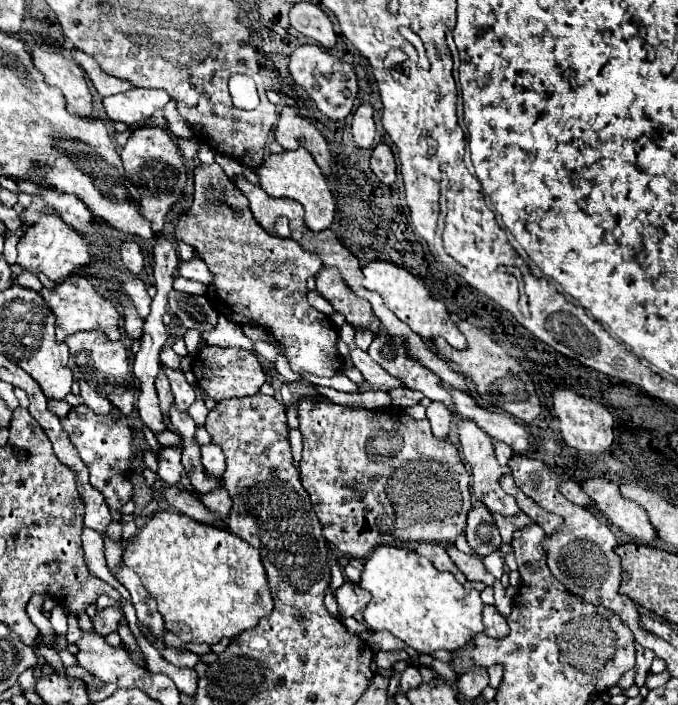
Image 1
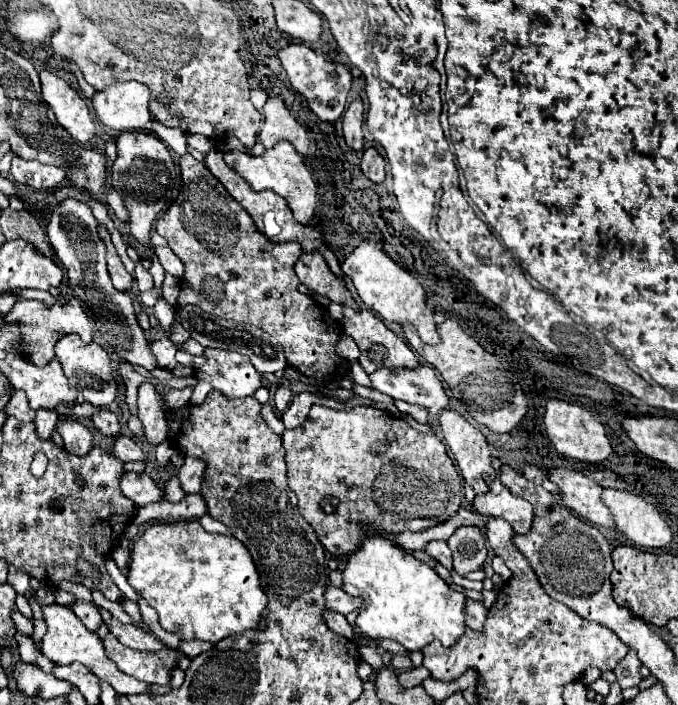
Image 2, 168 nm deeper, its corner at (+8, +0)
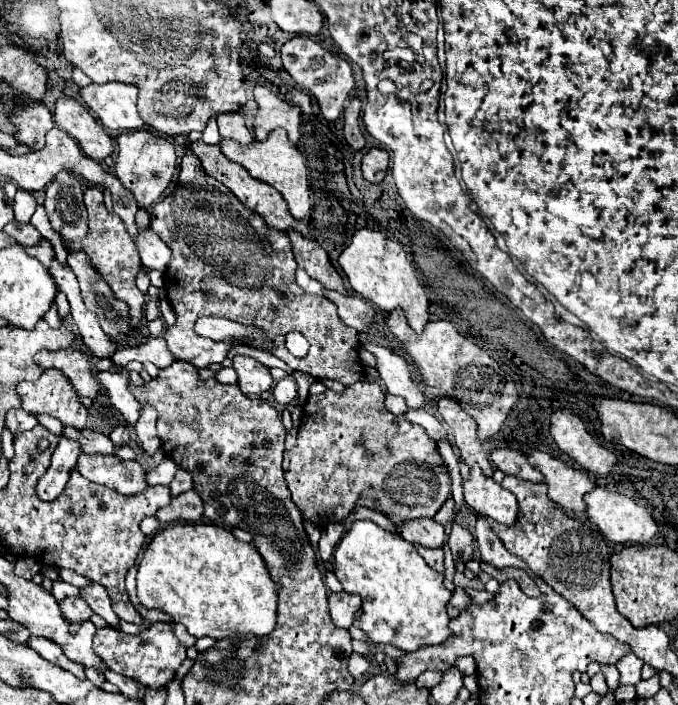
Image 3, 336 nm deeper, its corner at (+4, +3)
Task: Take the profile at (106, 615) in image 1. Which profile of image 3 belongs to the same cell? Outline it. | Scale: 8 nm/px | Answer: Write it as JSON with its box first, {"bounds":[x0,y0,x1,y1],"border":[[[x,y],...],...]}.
{"bounds":[59,597,93,623],"border":[[[67,597],[59,605],[61,605],[65,617],[69,617],[69,621],[73,621],[73,623],[81,623],[85,619],[91,619],[91,615],[93,615],[93,609],[89,605],[85,605],[85,601],[81,601],[79,597]]]}

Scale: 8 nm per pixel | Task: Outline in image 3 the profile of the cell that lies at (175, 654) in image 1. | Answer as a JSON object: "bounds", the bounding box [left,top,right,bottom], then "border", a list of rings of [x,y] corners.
{"bounds":[81,583,121,629],"border":[[[93,583],[91,587],[81,589],[81,593],[83,593],[83,599],[89,603],[89,607],[97,615],[101,615],[107,621],[107,625],[111,625],[113,629],[119,627],[121,619],[115,615],[113,607],[111,607],[111,601],[109,601],[109,595],[107,595],[107,591],[99,583]]]}

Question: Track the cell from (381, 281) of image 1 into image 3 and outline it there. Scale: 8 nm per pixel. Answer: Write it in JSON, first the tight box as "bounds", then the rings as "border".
{"bounds":[339,229,429,333],"border":[[[359,229],[353,235],[349,247],[341,253],[339,265],[343,267],[345,275],[349,277],[351,287],[357,291],[359,297],[371,301],[375,307],[379,307],[387,313],[401,307],[405,311],[407,321],[413,327],[413,331],[423,333],[421,329],[425,329],[425,325],[429,321],[429,299],[427,299],[427,293],[421,287],[421,283],[415,275],[415,269],[413,269],[411,261],[407,259],[407,253],[401,247],[401,243],[385,237],[379,231]]]}

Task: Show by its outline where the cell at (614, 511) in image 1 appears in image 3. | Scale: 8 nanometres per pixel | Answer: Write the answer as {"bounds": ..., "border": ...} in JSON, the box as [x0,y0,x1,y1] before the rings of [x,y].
{"bounds":[529,451,595,513],"border":[[[531,451],[529,463],[545,475],[549,497],[565,511],[585,513],[585,493],[595,489],[595,483],[583,473],[543,451]]]}

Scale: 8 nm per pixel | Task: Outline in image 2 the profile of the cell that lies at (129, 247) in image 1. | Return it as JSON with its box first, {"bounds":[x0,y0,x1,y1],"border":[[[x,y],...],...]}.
{"bounds":[97,224,133,292],"border":[[[99,224],[97,230],[99,230],[99,236],[101,236],[101,240],[103,240],[105,248],[107,248],[107,270],[109,270],[109,274],[111,274],[113,286],[119,288],[121,292],[129,292],[131,286],[133,286],[133,278],[131,278],[131,274],[125,270],[125,266],[123,266],[117,250],[115,250],[115,246],[113,246],[113,242],[111,242],[109,230],[107,230],[103,224]]]}

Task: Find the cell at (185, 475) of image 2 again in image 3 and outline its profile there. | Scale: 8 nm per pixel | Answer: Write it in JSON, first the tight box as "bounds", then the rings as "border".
{"bounds":[169,467,193,497],"border":[[[179,467],[175,479],[171,481],[169,487],[171,487],[171,495],[173,495],[173,497],[179,495],[179,493],[185,493],[185,491],[189,491],[189,489],[193,489],[193,477],[191,477],[191,473]]]}

